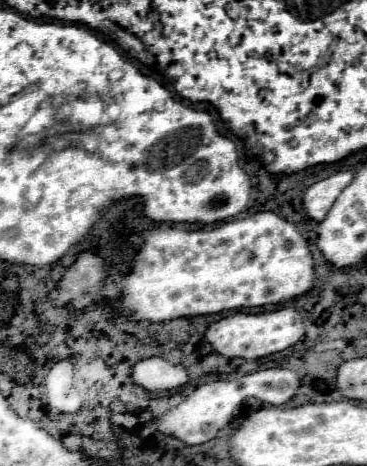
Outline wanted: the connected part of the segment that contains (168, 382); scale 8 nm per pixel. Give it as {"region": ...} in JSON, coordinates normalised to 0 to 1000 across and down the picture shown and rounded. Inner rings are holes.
{"region":[[[414,766],[360,788],[354,813],[403,839],[480,835],[512,818],[512,796],[496,783],[469,783],[452,770]]]}

